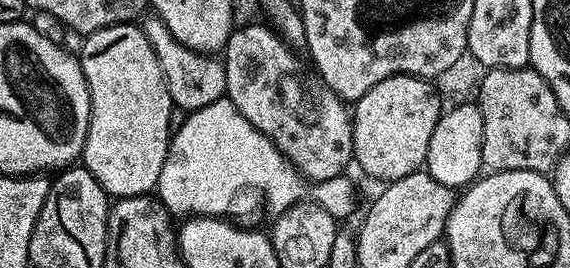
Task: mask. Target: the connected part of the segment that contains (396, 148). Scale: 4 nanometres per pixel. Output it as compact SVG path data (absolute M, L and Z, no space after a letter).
M401 73L384 79L368 91L360 100L353 102L352 120L354 123L354 161L370 177L381 183L404 179L404 175L419 172L425 166L428 155L428 139L436 131L436 123L444 112L443 98L433 80L424 77L409 77Z

